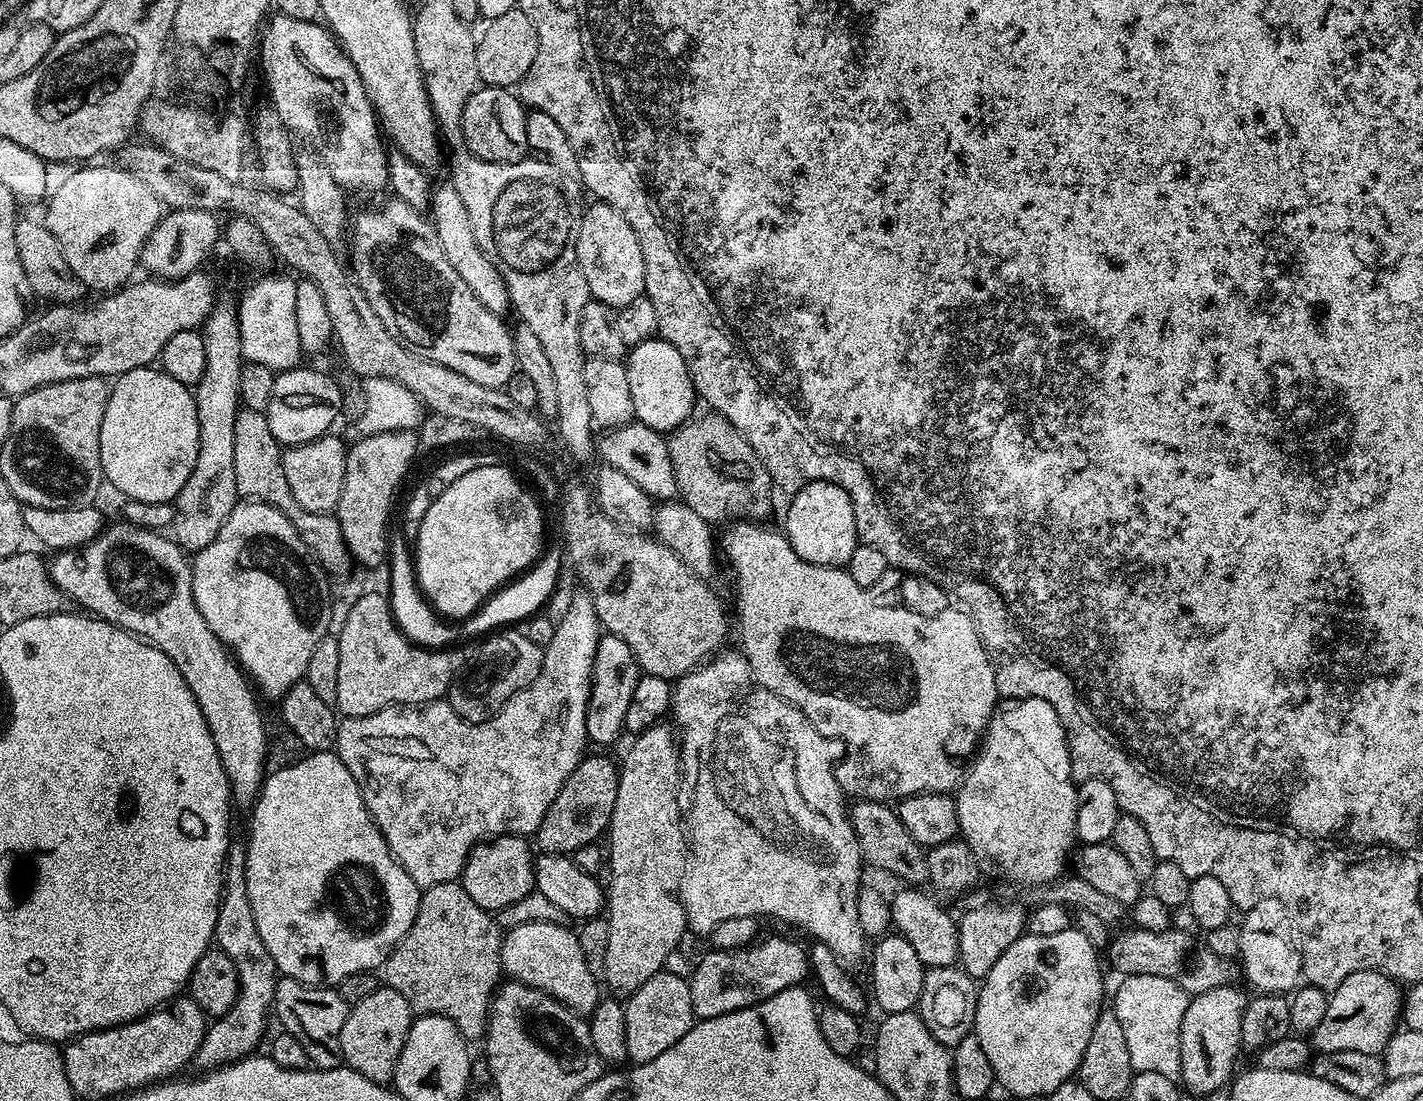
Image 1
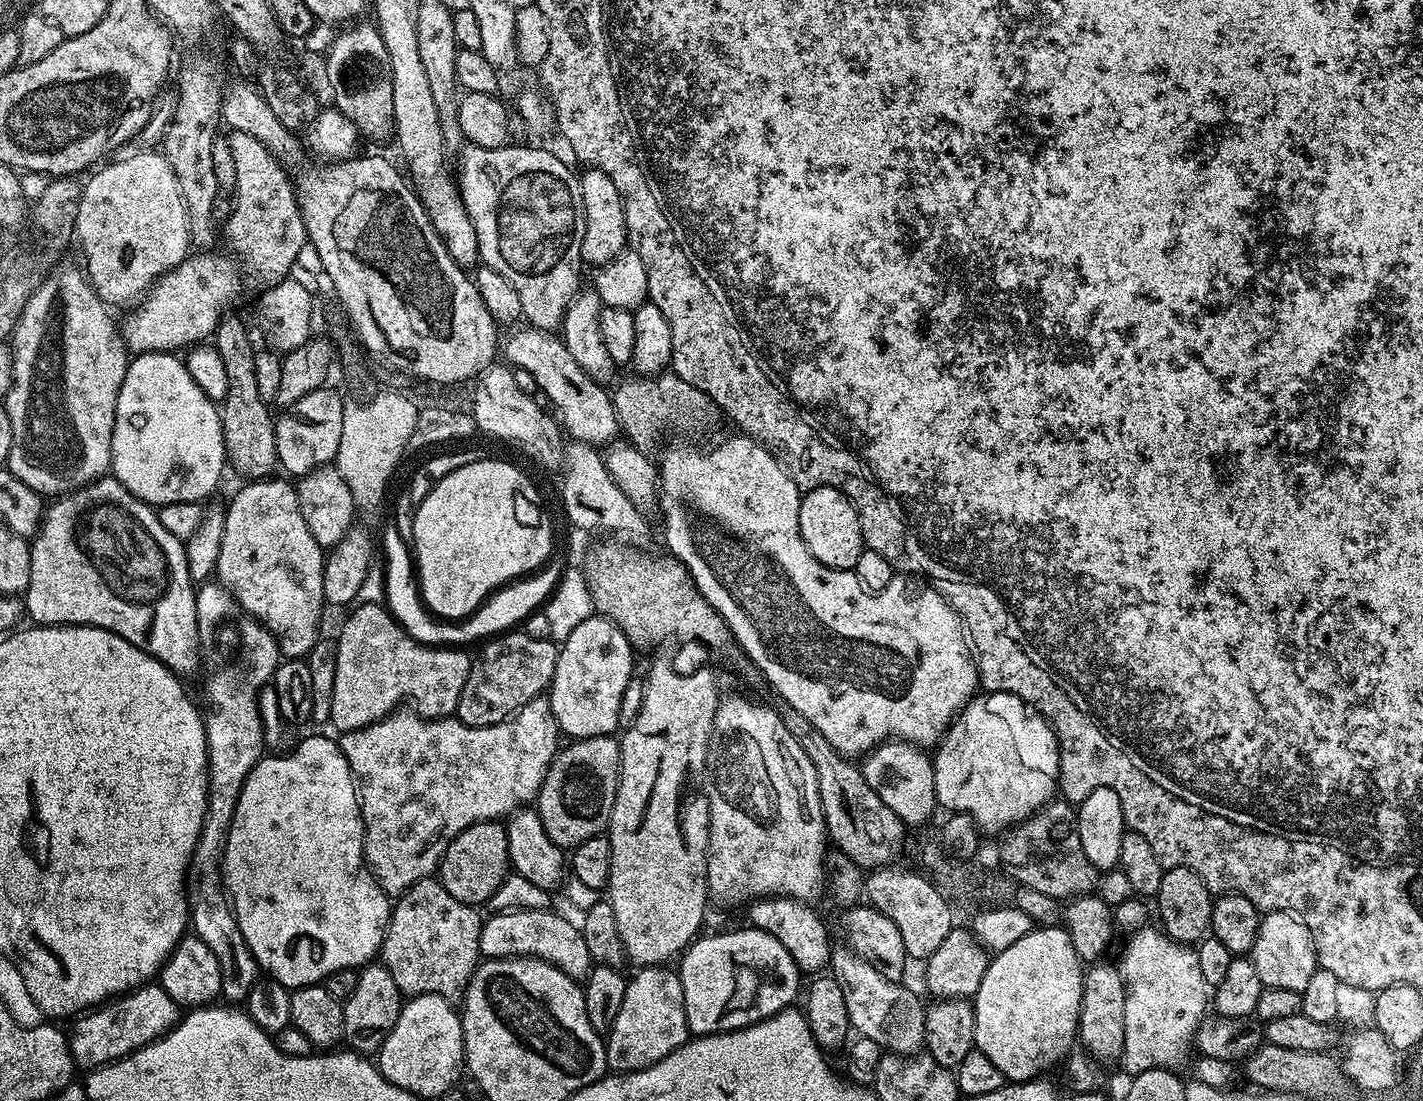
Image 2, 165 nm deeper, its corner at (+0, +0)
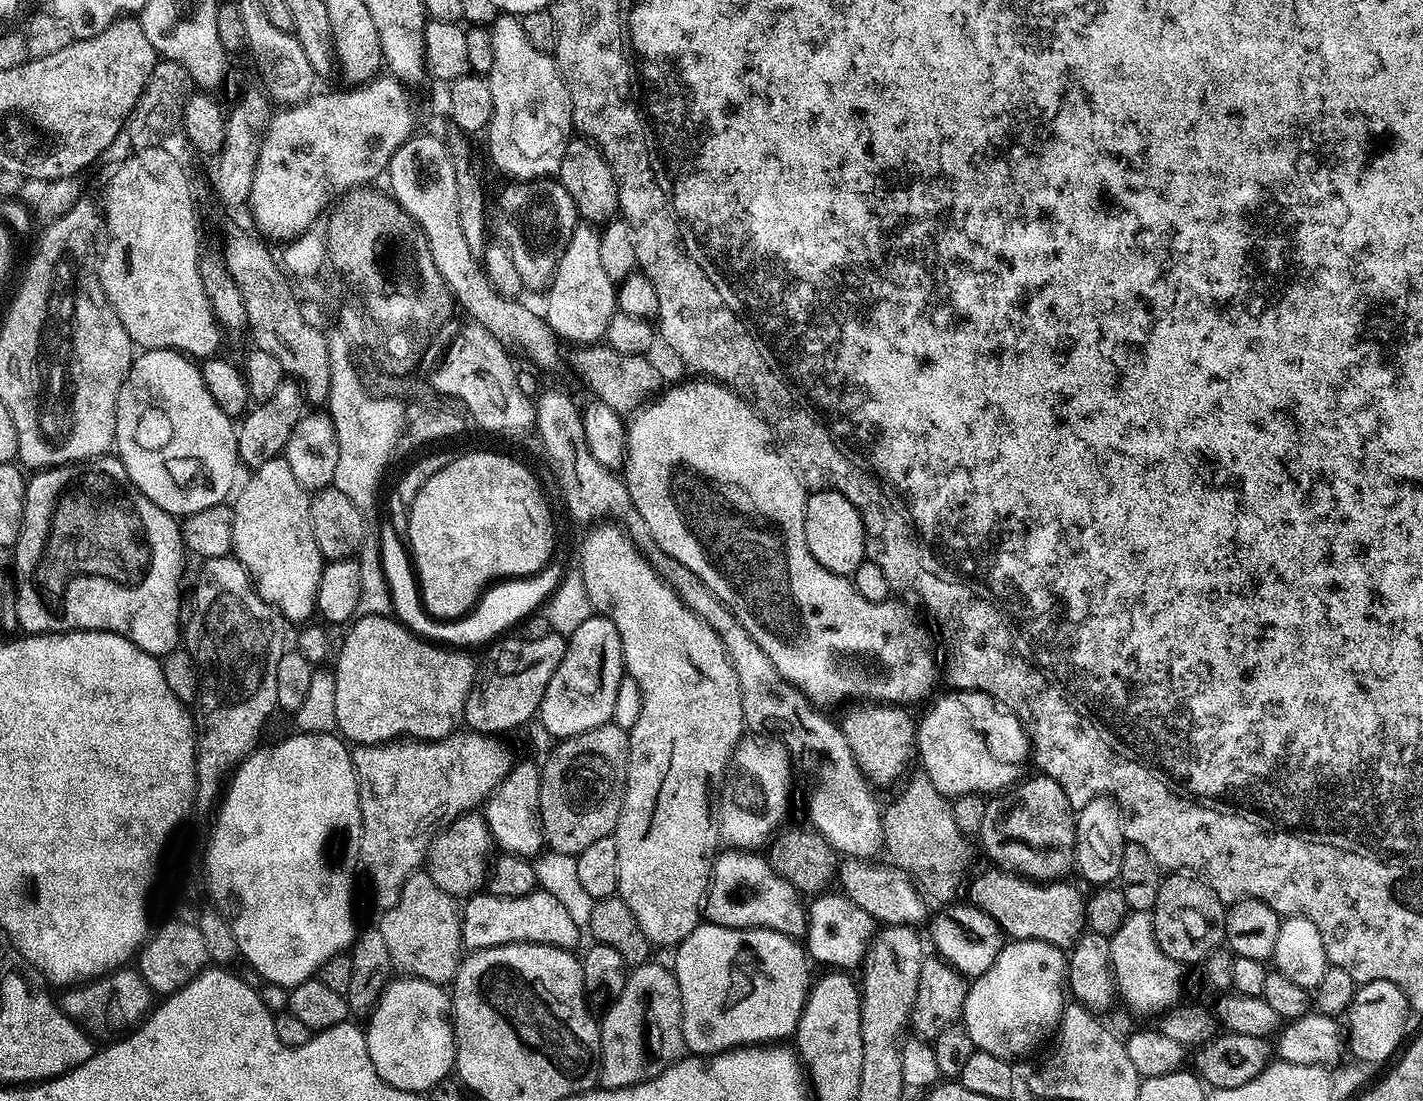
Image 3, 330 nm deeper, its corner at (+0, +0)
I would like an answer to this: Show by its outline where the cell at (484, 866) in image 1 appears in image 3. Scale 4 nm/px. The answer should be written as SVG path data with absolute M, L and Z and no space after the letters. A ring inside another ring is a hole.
M476 810L465 812L433 835L426 857L426 871L442 890L446 890L446 894L467 898L485 887L493 852L492 831L483 815Z

